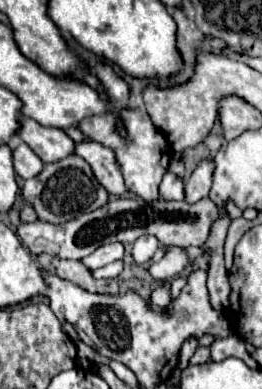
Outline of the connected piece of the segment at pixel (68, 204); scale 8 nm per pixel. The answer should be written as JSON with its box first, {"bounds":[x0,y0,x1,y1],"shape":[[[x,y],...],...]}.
{"bounds":[23,154,107,224],"shape":[[[75,154],[67,156],[65,160],[59,162],[51,162],[45,164],[43,170],[25,182],[23,186],[23,196],[29,204],[33,204],[33,208],[39,214],[39,220],[51,222],[51,224],[59,224],[59,222],[67,222],[83,212],[91,212],[99,206],[103,206],[107,202],[107,190],[95,180],[89,164],[79,158]]]}

